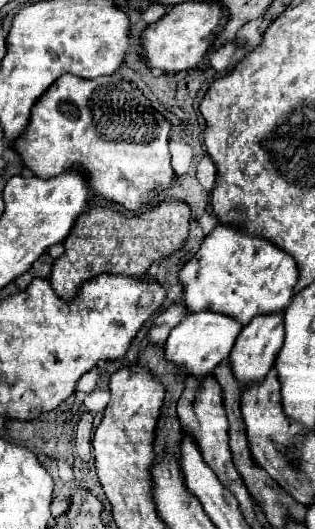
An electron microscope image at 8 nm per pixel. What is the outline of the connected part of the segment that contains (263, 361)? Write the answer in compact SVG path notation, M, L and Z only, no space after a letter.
M284 312L278 314L258 314L246 324L230 352L230 364L236 380L242 384L242 388L262 382L262 378L268 374L268 370L274 366L276 356L284 344Z

